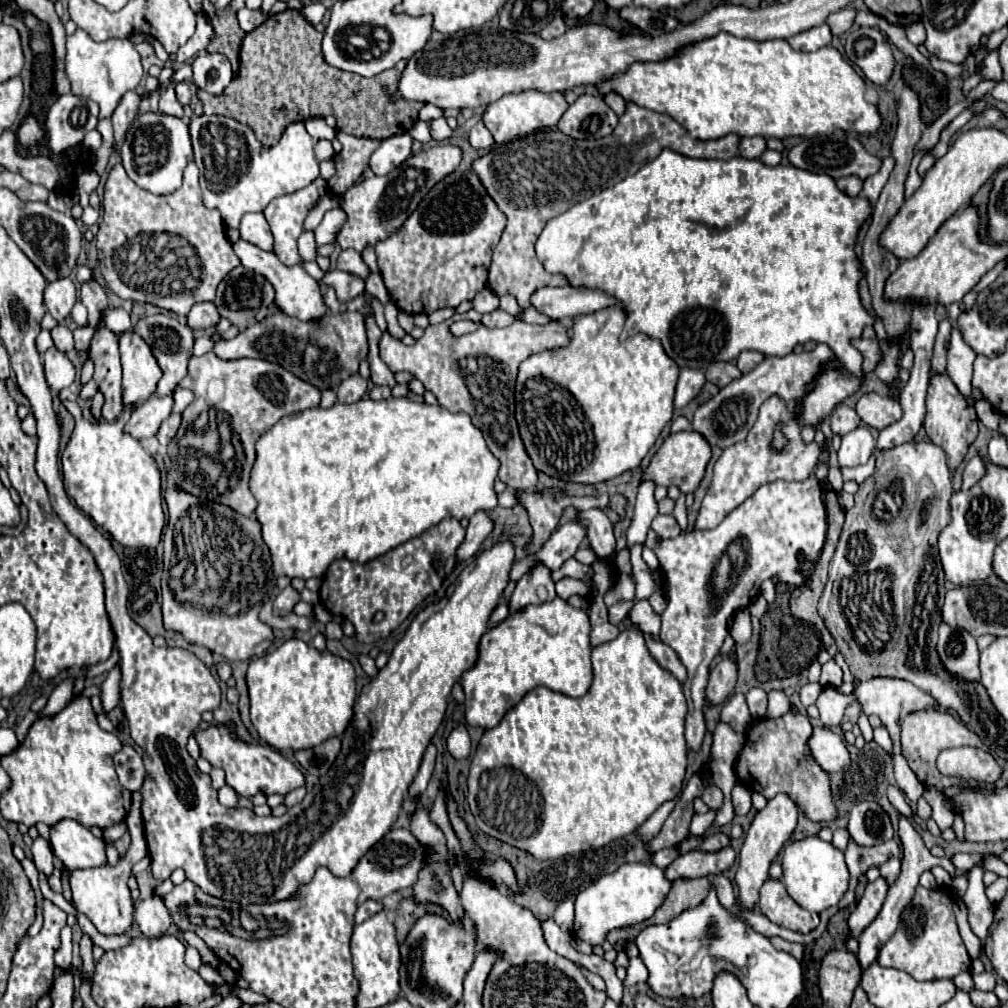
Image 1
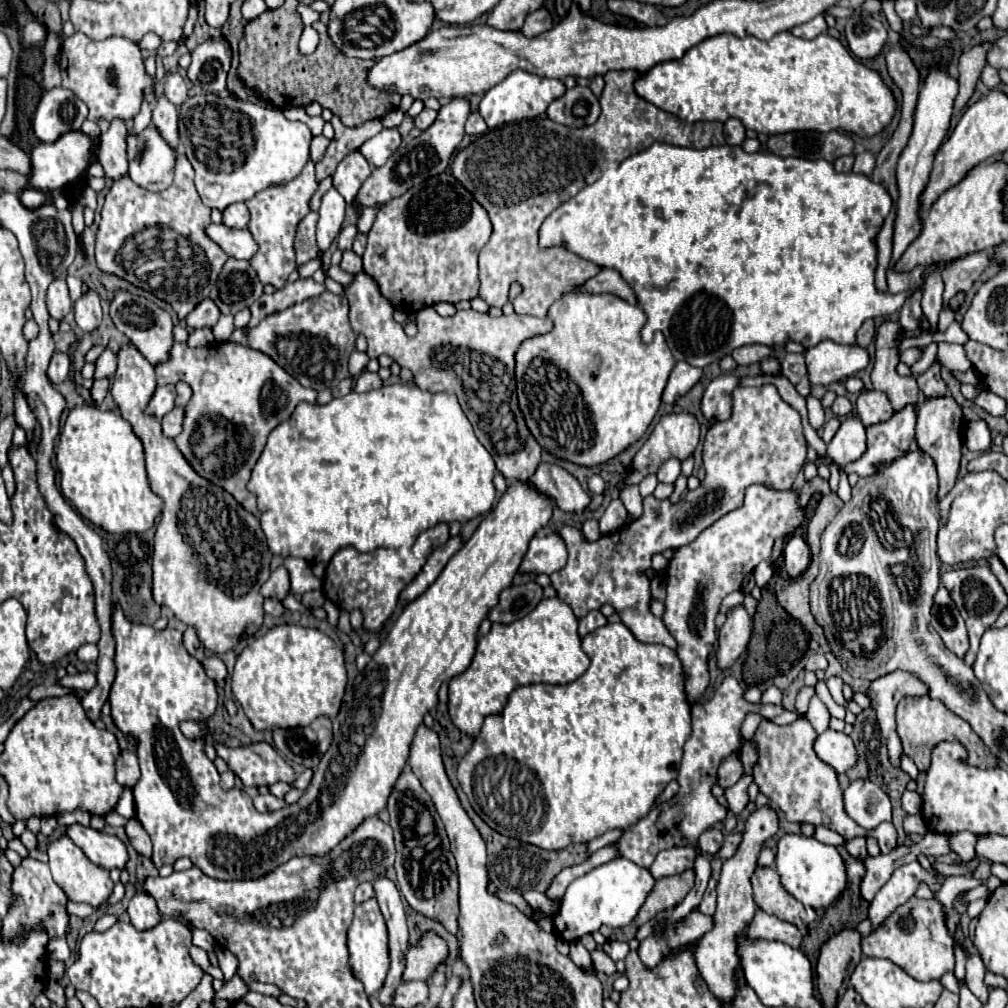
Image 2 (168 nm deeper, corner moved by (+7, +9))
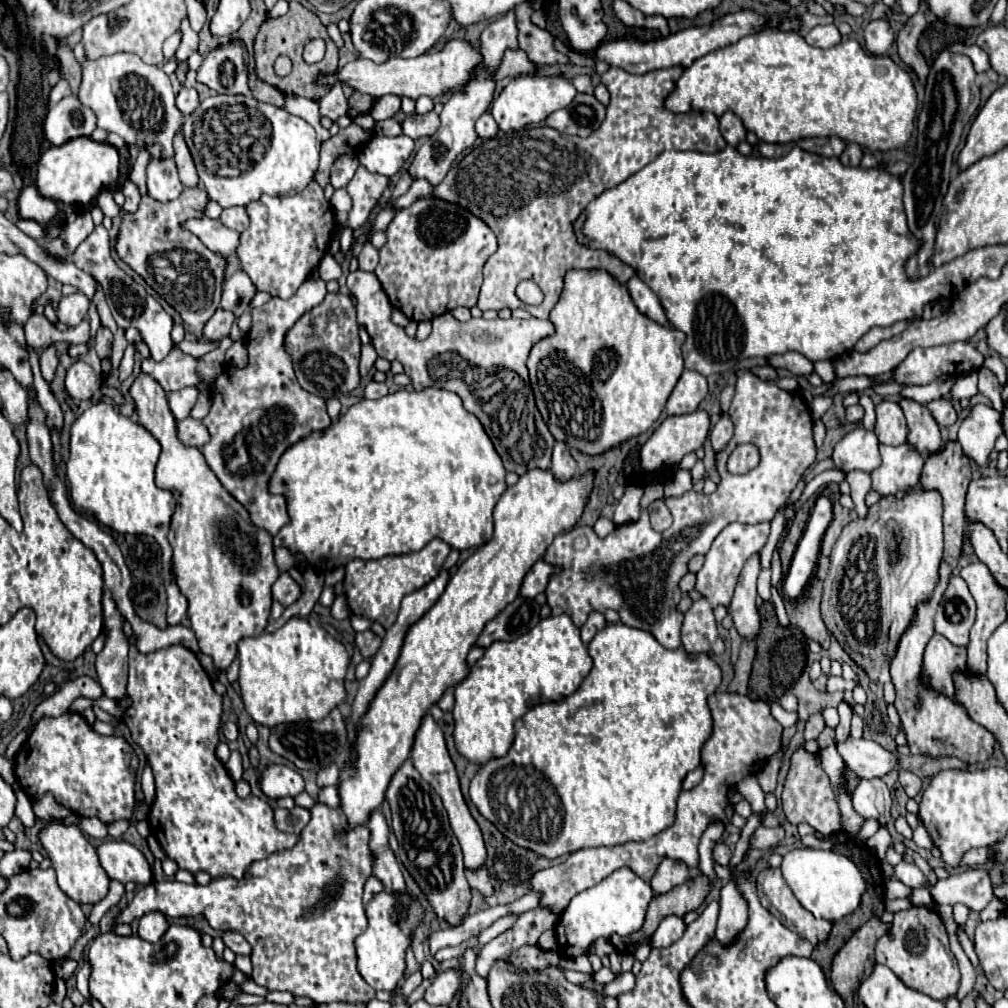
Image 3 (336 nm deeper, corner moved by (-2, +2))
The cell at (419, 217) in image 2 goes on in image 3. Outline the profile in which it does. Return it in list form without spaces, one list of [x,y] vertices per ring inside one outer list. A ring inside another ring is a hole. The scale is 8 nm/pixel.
[[[431,194],[397,212],[385,234],[387,242],[379,250],[375,276],[393,308],[399,308],[409,320],[423,322],[457,306],[473,308],[477,304],[483,264],[497,250],[497,238],[481,218],[459,204]]]

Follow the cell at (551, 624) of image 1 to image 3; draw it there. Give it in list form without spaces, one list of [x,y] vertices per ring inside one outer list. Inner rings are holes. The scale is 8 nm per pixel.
[[[567,614],[549,616],[543,618],[533,630],[527,634],[503,642],[493,642],[485,654],[475,662],[469,676],[455,686],[455,708],[453,708],[453,720],[455,720],[455,746],[457,750],[475,764],[485,764],[489,758],[505,756],[509,746],[513,744],[513,724],[517,718],[521,718],[531,706],[543,700],[561,700],[569,694],[573,694],[581,682],[587,678],[587,674],[593,668],[593,658],[587,652],[587,646],[581,642],[579,628],[573,624],[573,620]]]

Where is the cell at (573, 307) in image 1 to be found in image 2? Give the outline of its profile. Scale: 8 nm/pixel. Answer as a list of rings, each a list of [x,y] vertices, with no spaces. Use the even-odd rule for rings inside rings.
[[[602,269],[596,277],[592,277],[584,287],[582,291],[588,291],[588,293],[612,293],[612,295],[618,295],[620,299],[636,305],[638,299],[636,299],[636,293],[632,291],[632,287],[622,279],[622,275],[616,271],[616,269]]]

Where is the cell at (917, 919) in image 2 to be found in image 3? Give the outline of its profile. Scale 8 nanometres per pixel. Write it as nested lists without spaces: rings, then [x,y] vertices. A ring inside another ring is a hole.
[[[917,906],[897,912],[891,928],[879,938],[875,946],[875,962],[891,968],[909,988],[915,988],[937,1000],[947,1000],[957,992],[961,974],[950,945],[949,950],[945,950],[945,946],[937,940],[937,916],[935,910],[923,910]]]

